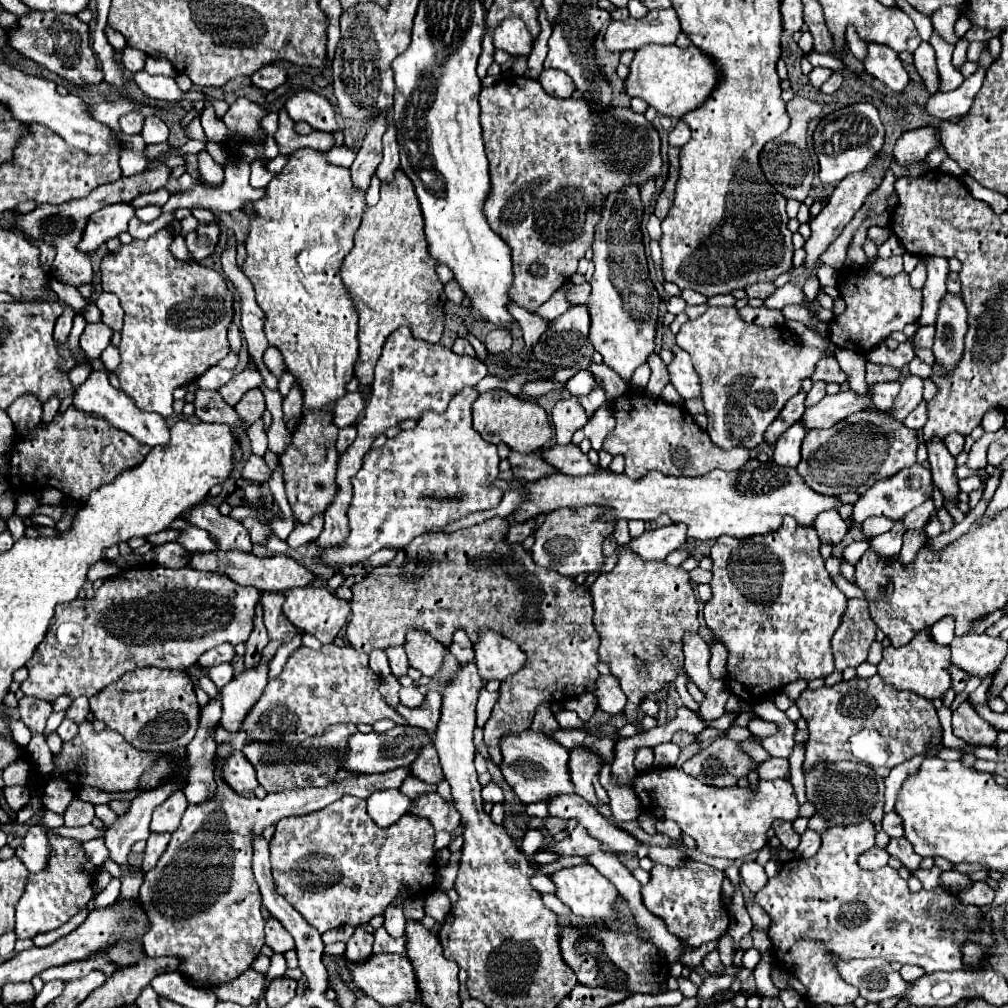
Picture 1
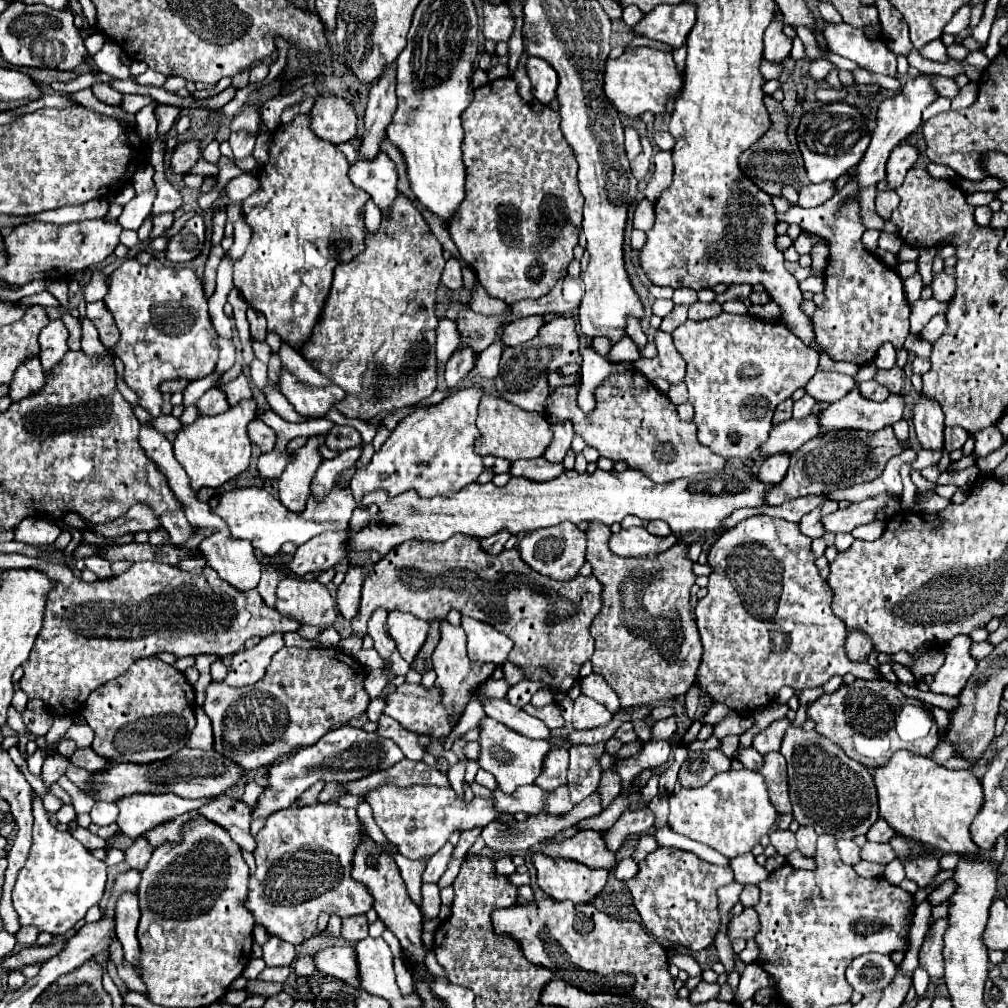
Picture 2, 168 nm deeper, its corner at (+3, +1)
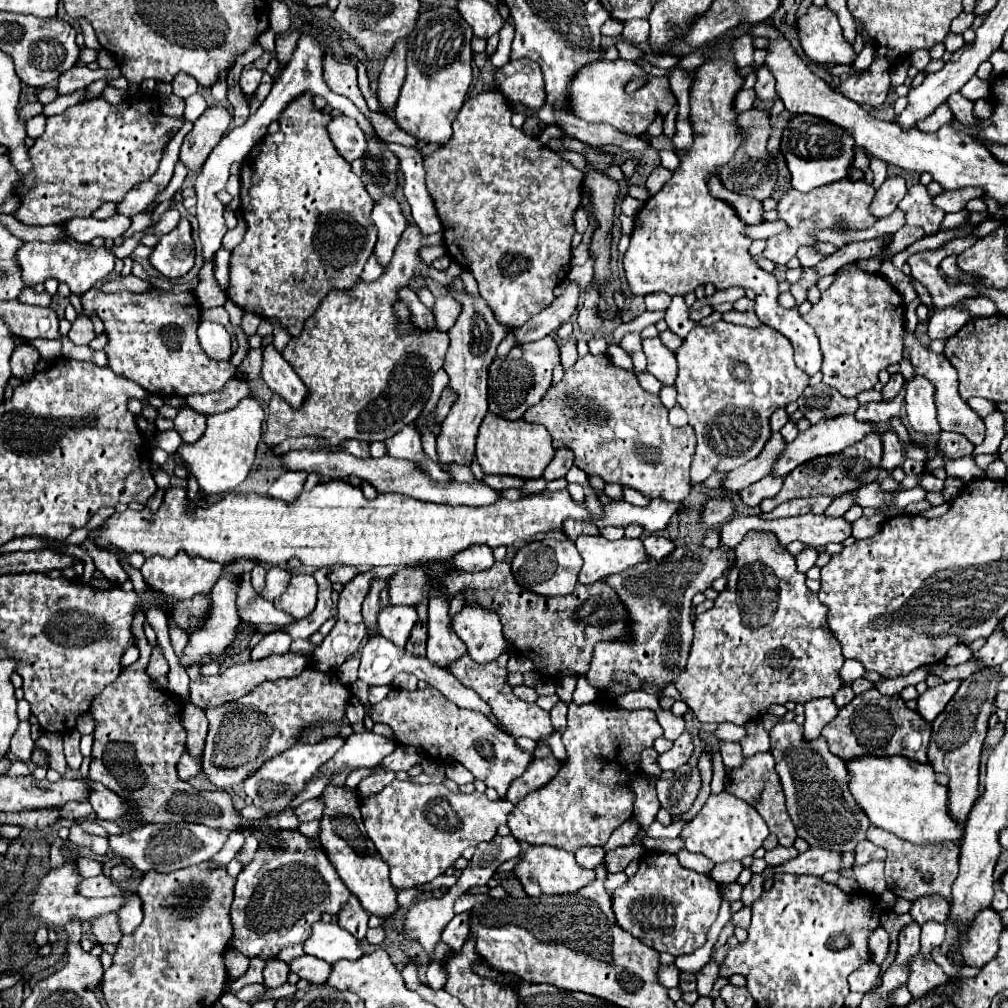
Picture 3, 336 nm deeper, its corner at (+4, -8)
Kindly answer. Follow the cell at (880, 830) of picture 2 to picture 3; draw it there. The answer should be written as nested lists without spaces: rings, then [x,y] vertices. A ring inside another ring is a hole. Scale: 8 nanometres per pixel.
[[[860,841],[854,849],[854,867],[864,865],[868,861],[884,861],[884,859],[886,859],[886,851],[870,841]]]

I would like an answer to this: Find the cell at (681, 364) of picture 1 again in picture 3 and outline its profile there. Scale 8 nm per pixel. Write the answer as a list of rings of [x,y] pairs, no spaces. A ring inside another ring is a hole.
[[[660,337],[652,339],[642,339],[642,351],[646,353],[648,367],[650,371],[662,385],[674,385],[676,379],[676,357],[674,353],[660,341]]]

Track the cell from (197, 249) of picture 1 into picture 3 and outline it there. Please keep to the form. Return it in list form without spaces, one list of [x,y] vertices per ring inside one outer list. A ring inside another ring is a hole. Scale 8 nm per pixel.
[[[180,219],[176,229],[162,235],[148,261],[168,279],[186,275],[194,265],[194,241],[190,223],[186,219]]]

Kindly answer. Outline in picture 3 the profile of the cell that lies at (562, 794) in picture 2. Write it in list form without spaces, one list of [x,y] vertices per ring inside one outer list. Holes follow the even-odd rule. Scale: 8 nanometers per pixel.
[[[600,701],[588,705],[568,703],[568,727],[562,733],[562,741],[568,757],[562,763],[560,773],[550,783],[546,783],[538,791],[528,793],[524,799],[516,803],[516,811],[508,815],[508,827],[512,835],[518,841],[526,841],[530,845],[552,845],[572,853],[584,845],[604,847],[612,831],[632,817],[634,791],[630,785],[638,775],[642,775],[640,753],[644,749],[650,749],[658,737],[662,737],[662,727],[656,721],[654,711],[650,709],[628,711],[618,707],[616,703],[600,703]]]

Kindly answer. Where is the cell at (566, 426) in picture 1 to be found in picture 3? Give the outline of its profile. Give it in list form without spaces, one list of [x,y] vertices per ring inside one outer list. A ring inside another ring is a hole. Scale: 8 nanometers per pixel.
[[[560,449],[560,451],[556,451],[554,459],[550,461],[550,465],[548,465],[546,471],[544,471],[544,479],[546,479],[546,481],[552,481],[552,479],[566,477],[568,469],[572,467],[572,463],[574,463],[574,455],[572,455],[570,449]]]

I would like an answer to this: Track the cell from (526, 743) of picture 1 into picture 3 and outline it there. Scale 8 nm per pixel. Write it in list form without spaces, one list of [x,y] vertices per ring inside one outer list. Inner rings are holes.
[[[392,687],[380,703],[370,707],[370,717],[374,723],[390,725],[400,745],[420,747],[430,759],[462,763],[476,779],[484,781],[486,787],[494,787],[500,797],[506,795],[512,779],[520,777],[534,759],[530,753],[520,751],[514,737],[500,731],[486,715],[456,707],[434,687],[416,691]]]

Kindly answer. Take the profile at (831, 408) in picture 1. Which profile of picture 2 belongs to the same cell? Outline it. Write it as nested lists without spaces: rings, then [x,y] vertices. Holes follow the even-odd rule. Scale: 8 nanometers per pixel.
[[[811,412],[805,418],[791,418],[775,426],[769,434],[769,440],[761,446],[761,452],[769,456],[775,452],[793,452],[815,436],[817,436],[817,412]]]

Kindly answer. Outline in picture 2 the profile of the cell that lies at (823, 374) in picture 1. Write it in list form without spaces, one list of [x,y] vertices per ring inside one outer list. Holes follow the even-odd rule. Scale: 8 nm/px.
[[[817,372],[805,386],[807,394],[821,402],[835,402],[855,386],[855,380],[839,372]]]

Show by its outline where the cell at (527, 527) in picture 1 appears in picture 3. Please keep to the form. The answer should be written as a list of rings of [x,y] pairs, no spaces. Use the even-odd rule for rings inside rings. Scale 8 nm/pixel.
[[[468,547],[454,555],[454,567],[460,571],[484,571],[494,565],[492,549],[490,547]]]

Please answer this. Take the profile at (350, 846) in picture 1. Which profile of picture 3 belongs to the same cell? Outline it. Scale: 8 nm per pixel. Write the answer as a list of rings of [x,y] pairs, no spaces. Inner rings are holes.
[[[280,831],[278,839],[282,841],[282,849],[274,849],[270,843],[260,843],[260,849],[256,851],[254,861],[244,867],[236,879],[234,887],[234,903],[230,911],[232,919],[232,949],[240,951],[248,959],[260,957],[260,959],[272,959],[278,955],[280,949],[296,943],[304,943],[310,935],[312,923],[318,921],[324,913],[334,913],[342,909],[342,905],[348,901],[350,891],[338,877],[336,869],[328,861],[328,855],[316,839],[308,839],[300,835],[298,831]]]

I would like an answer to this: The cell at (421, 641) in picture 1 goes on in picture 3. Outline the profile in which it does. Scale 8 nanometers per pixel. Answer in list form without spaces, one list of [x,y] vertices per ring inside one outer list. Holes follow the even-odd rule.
[[[388,605],[378,615],[380,635],[390,639],[396,647],[404,649],[404,645],[406,645],[406,641],[410,637],[410,631],[412,631],[416,621],[418,621],[418,615],[416,615],[414,607]]]

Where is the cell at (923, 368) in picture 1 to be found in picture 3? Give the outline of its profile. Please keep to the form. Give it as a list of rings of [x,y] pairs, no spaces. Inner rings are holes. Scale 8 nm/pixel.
[[[904,329],[904,343],[912,343],[910,345],[910,363],[914,367],[914,371],[926,379],[930,379],[934,383],[935,387],[935,404],[937,407],[937,418],[940,423],[940,429],[942,431],[956,431],[956,433],[962,433],[966,439],[970,439],[974,445],[980,445],[984,441],[984,421],[982,417],[978,417],[978,413],[974,409],[970,409],[962,397],[958,395],[958,375],[956,375],[956,369],[952,367],[952,363],[948,363],[948,359],[944,355],[938,355],[938,353],[932,353],[928,347],[922,347],[918,337],[910,331]]]

